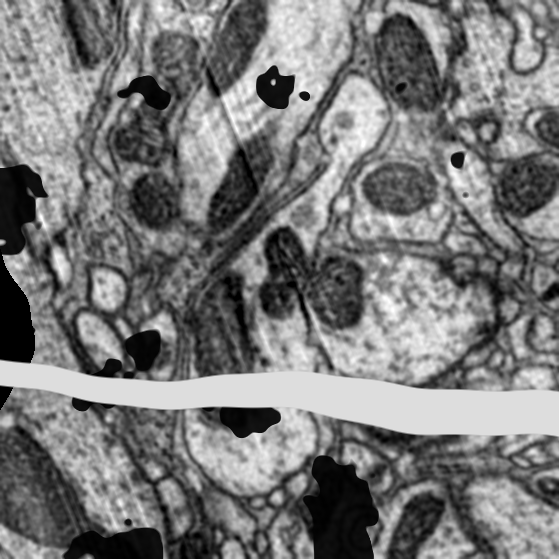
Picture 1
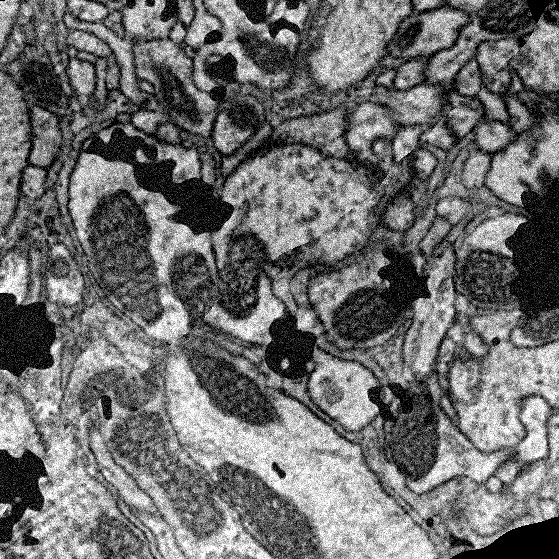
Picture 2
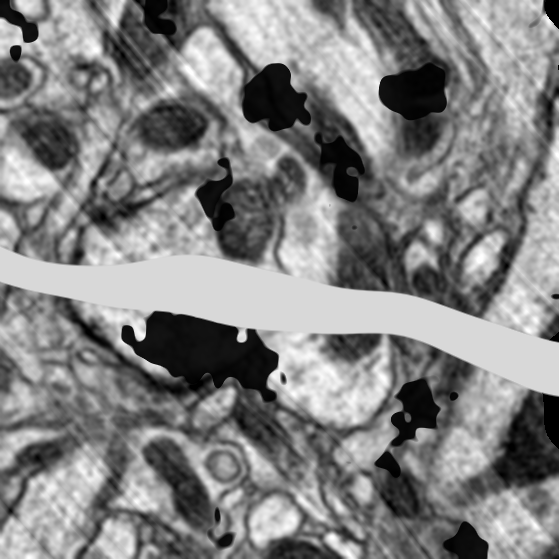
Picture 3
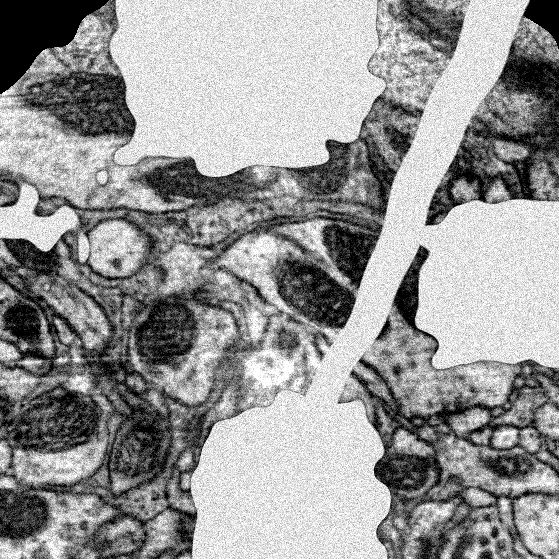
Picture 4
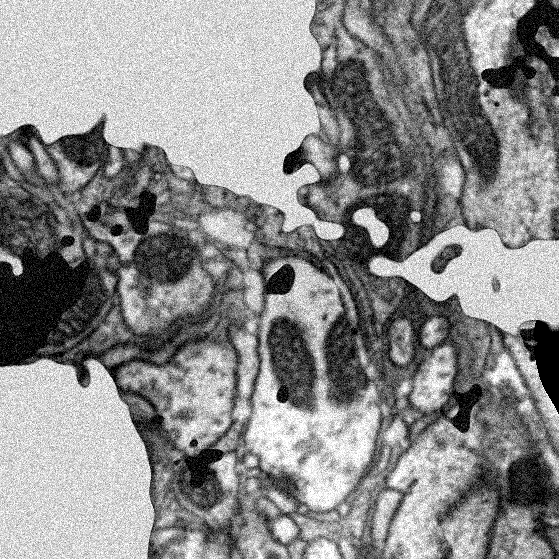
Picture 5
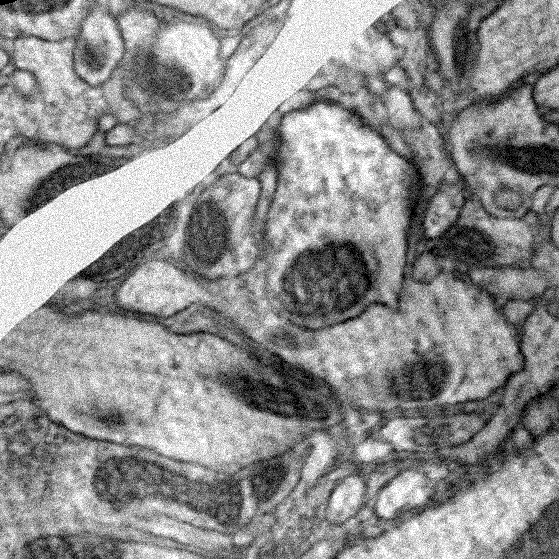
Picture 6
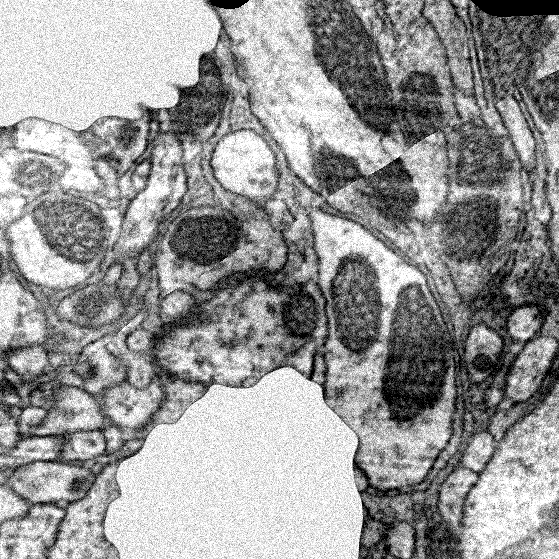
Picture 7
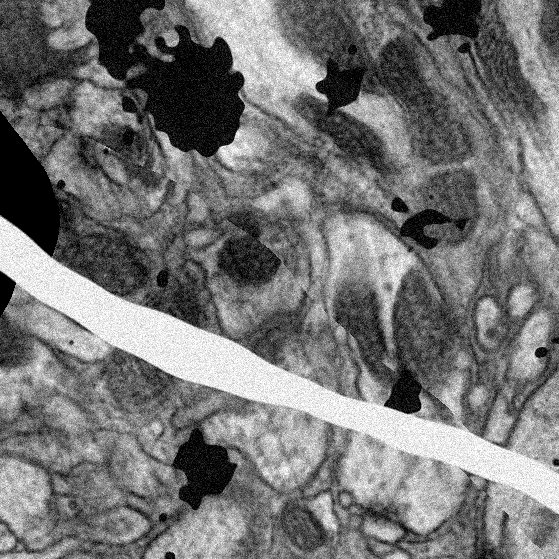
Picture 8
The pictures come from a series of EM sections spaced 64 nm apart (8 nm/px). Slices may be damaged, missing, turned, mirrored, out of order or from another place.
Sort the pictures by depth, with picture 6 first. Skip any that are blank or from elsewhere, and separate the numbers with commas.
6, 3, 1, 2, 7, 4, 8, 5

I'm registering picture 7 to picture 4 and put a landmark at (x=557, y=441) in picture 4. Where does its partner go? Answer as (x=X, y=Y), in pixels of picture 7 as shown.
(x=383, y=555)

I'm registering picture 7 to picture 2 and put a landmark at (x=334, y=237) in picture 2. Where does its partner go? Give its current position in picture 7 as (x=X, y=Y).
(x=245, y=297)

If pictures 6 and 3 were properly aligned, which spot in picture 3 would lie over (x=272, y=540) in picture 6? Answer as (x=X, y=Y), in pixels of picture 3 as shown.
(x=486, y=115)

